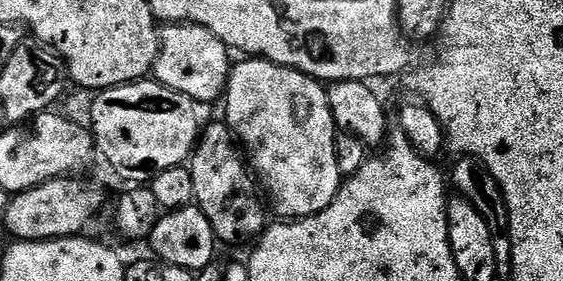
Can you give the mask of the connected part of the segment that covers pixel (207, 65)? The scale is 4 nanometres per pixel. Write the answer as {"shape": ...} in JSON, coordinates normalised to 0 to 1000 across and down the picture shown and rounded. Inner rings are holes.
{"shape":[[[309,78],[293,85],[284,96],[286,167],[279,189],[279,228],[275,238],[277,288],[286,302],[304,313],[311,327],[318,327],[325,342],[332,342],[343,363],[362,370],[362,363],[378,363],[398,338],[407,299],[407,256],[410,246],[410,181],[405,164],[396,157],[396,142],[389,142],[389,128],[382,128],[382,114],[368,114],[368,100],[361,100],[345,78]]]}

